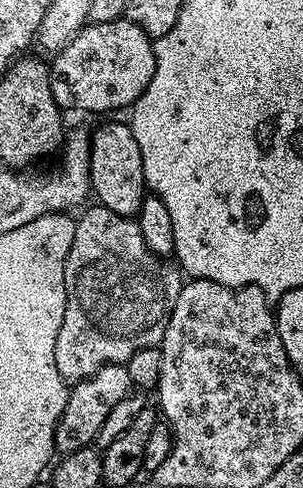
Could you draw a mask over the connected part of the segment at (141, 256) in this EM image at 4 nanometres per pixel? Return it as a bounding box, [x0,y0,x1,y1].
[54,203,184,383]

